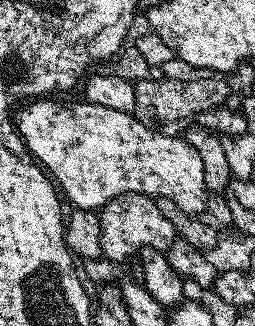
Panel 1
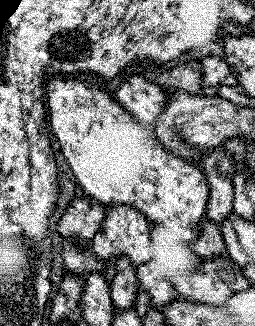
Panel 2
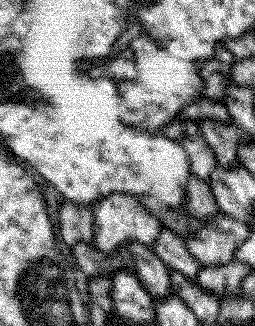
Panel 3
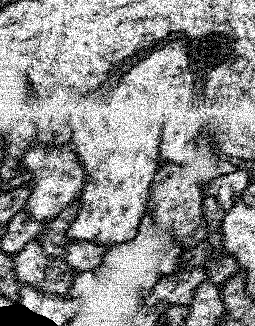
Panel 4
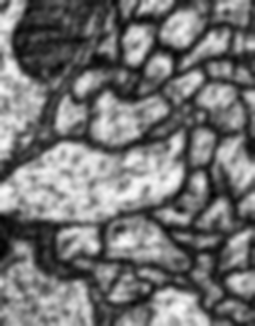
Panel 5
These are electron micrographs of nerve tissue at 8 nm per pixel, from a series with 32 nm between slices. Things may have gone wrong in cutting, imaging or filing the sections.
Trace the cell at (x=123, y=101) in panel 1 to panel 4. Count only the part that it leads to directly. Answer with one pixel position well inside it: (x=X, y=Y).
(x=177, y=141)

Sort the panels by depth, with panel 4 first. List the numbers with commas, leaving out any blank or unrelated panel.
4, 5, 3, 2, 1

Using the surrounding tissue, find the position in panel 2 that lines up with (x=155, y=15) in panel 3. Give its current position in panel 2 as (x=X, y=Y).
(x=238, y=42)

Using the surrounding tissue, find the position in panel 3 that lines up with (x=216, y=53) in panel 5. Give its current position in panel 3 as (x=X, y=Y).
(x=205, y=290)

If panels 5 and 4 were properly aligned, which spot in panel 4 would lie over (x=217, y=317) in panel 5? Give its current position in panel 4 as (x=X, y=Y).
(x=241, y=279)

